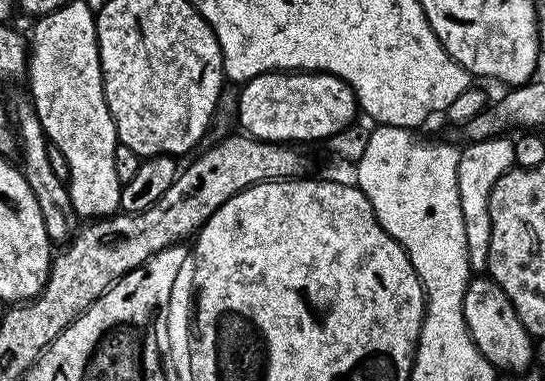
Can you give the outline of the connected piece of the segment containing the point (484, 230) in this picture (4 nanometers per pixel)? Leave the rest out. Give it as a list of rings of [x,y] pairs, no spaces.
[[[507,139],[479,141],[472,146],[473,161],[463,159],[457,168],[457,186],[459,187],[459,203],[463,211],[463,231],[467,233],[467,259],[469,268],[481,271],[489,264],[489,248],[491,247],[491,211],[489,196],[491,187],[515,162],[513,141]]]

